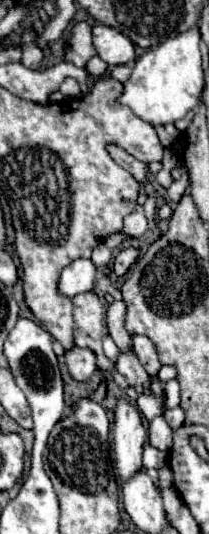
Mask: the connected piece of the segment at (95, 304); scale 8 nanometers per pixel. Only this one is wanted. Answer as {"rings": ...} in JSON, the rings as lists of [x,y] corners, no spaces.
{"rings":[[[93,291],[73,297],[73,315],[75,315],[75,345],[93,349],[97,353],[97,367],[111,371],[119,387],[129,387],[127,379],[117,373],[115,365],[103,355],[101,349],[103,319],[105,319],[101,299]]]}

